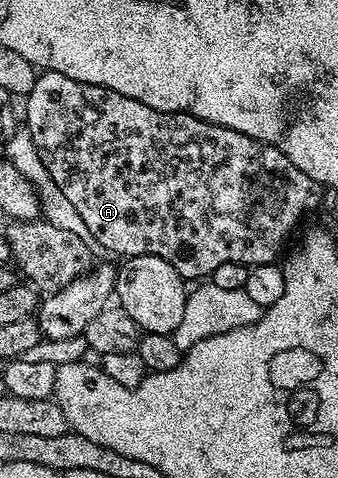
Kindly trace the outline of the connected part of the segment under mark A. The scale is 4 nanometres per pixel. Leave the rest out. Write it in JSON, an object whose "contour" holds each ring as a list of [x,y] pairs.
{"contour":[[[41,72],[36,78],[34,87],[22,105],[22,121],[26,131],[32,136],[34,147],[58,191],[70,199],[70,204],[78,215],[82,215],[86,227],[90,230],[93,242],[101,245],[108,253],[117,253],[120,259],[141,257],[142,255],[158,255],[158,259],[166,259],[174,271],[178,271],[185,279],[207,278],[214,267],[222,267],[222,263],[242,263],[249,267],[254,265],[271,265],[277,260],[280,248],[288,241],[288,236],[296,229],[296,224],[311,209],[319,210],[322,205],[321,182],[310,179],[306,171],[298,171],[290,159],[278,147],[262,143],[242,131],[234,131],[230,127],[215,125],[209,121],[198,119],[189,113],[167,113],[154,111],[154,107],[146,107],[146,103],[138,103],[138,99],[129,99],[127,95],[118,95],[118,91],[110,91],[94,83],[78,83],[78,79],[69,79],[61,73]]]}

